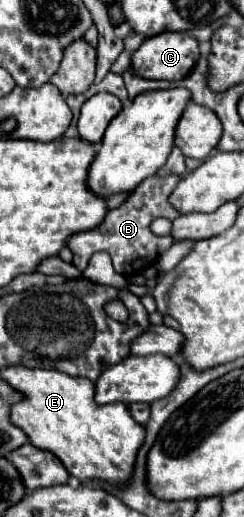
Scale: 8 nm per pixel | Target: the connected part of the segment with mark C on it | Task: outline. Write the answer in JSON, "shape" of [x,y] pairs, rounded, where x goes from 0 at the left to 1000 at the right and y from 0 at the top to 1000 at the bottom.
{"shape":[[[676,60],[660,68],[602,72],[578,91],[537,110],[537,137],[586,153],[684,153],[684,157],[742,157],[766,149],[816,110],[816,83],[766,64],[709,64]]]}

